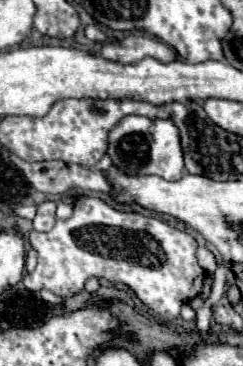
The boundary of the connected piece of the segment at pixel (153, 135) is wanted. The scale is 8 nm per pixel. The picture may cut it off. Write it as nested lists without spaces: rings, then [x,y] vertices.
[[[126,116],[108,134],[108,152],[114,168],[124,174],[134,176],[160,176],[166,180],[178,180],[184,176],[184,158],[178,126],[172,118],[146,118],[146,116]]]

